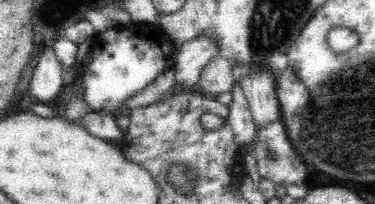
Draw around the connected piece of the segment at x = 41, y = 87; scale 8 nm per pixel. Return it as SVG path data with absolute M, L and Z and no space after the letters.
M52 47L47 48L37 62L30 81L29 92L37 100L51 100L61 90L63 82L59 59Z

